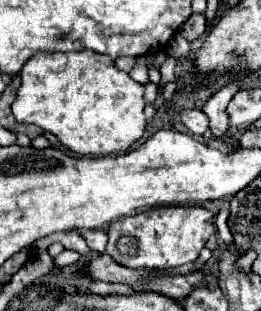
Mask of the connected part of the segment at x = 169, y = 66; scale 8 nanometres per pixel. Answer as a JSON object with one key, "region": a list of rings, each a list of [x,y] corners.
{"region":[[[168,55],[167,60],[163,63],[163,65],[160,67],[161,72],[161,81],[159,83],[159,90],[163,90],[164,86],[167,82],[175,80],[175,66],[176,66],[176,59]]]}

